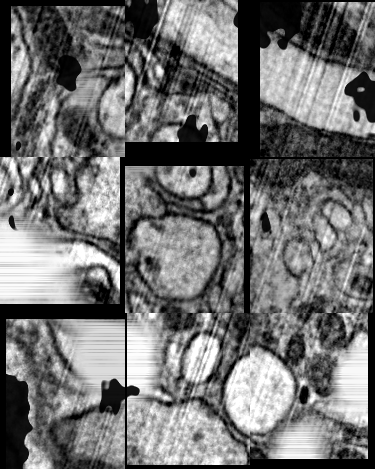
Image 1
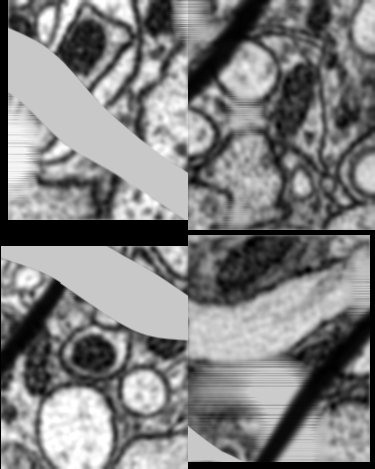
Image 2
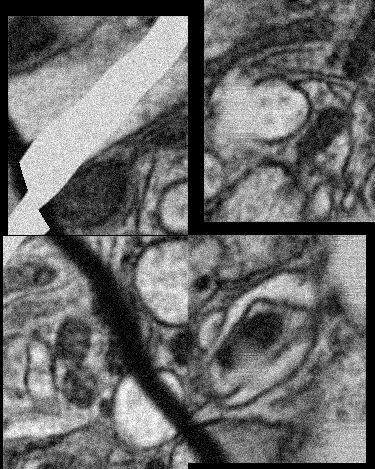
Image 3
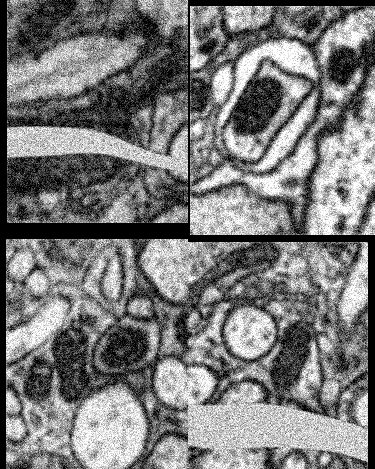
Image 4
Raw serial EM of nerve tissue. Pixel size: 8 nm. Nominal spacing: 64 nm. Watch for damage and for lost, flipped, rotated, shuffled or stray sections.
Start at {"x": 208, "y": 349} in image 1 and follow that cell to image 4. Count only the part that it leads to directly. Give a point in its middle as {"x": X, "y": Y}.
{"x": 173, "y": 381}

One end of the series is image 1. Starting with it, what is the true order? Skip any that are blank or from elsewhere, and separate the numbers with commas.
1, 3, 2, 4

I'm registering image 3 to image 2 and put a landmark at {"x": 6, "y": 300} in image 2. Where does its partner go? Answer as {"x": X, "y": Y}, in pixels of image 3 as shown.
{"x": 35, "y": 251}

